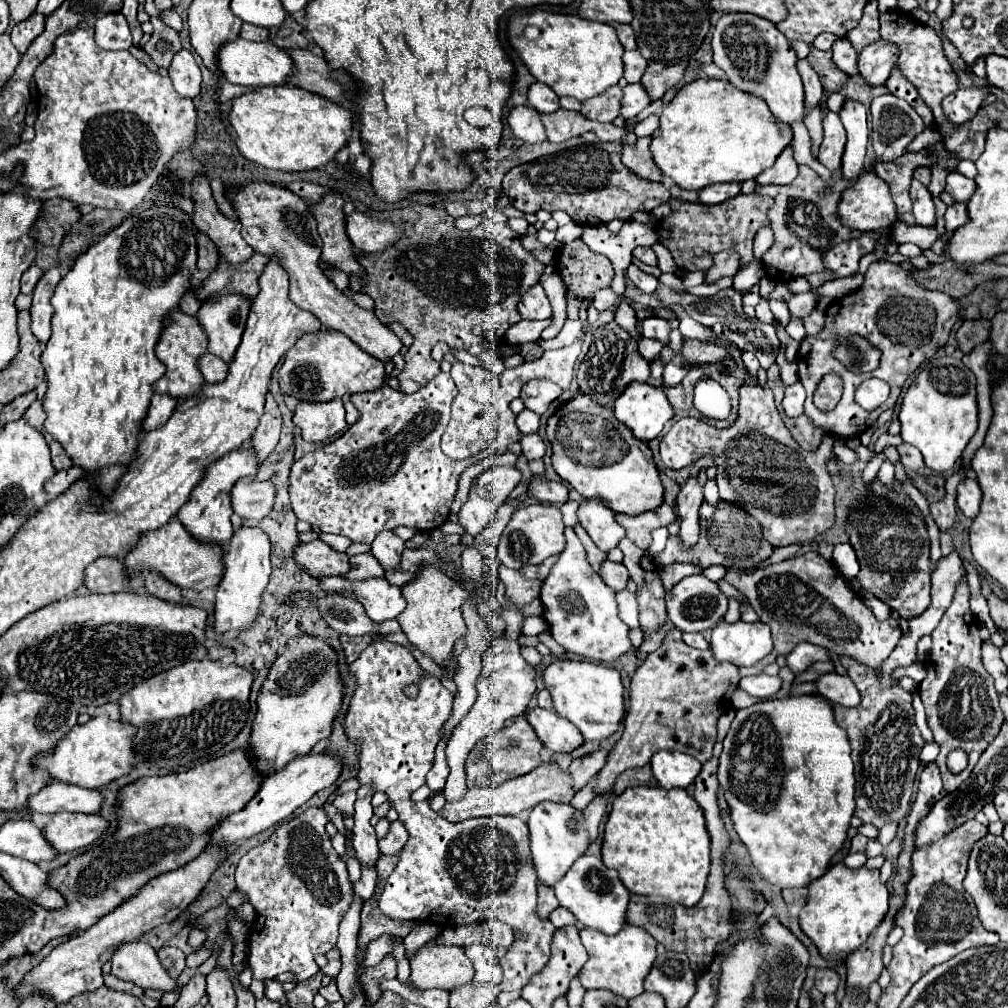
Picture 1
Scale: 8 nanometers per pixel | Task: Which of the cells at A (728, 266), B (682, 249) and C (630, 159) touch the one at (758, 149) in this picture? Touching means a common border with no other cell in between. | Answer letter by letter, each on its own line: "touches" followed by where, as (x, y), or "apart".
A: apart
B: touches (718, 203)
C: touches (653, 160)

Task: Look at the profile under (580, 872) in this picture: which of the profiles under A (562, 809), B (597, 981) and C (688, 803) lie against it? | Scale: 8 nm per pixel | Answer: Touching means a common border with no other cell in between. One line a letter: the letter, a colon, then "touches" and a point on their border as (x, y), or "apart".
A: touches (568, 869)
B: touches (605, 932)
C: touches (617, 873)

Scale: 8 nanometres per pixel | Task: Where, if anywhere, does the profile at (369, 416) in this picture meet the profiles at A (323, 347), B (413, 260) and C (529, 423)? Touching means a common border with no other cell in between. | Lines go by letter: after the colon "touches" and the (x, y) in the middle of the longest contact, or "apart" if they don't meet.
A: touches (368, 390)
B: touches (419, 388)
C: touches (517, 426)

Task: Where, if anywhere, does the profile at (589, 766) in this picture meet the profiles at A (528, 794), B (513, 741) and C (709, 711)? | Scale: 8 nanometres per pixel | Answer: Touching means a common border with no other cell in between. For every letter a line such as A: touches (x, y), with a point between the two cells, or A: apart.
A: touches (572, 780)
B: apart
C: touches (605, 764)

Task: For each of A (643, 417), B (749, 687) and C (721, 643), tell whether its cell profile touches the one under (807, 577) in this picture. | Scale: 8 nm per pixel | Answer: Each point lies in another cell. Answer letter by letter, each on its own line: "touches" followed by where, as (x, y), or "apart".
A: apart
B: touches (752, 674)
C: touches (771, 641)

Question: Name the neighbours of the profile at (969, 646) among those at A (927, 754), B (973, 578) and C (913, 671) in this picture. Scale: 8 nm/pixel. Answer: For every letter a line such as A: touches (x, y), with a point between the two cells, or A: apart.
A: touches (939, 749)
B: touches (967, 585)
C: touches (926, 673)

